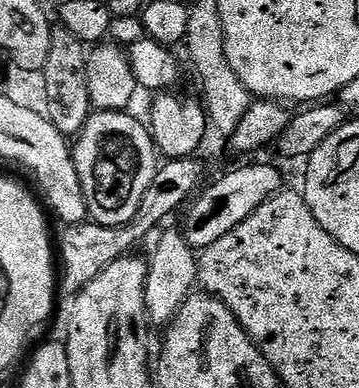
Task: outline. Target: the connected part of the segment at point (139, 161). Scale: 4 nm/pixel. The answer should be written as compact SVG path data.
M95 111L74 140L73 154L77 177L81 177L81 185L85 189L88 216L106 227L123 227L133 221L157 170L157 148L148 124L134 119L127 111Z

